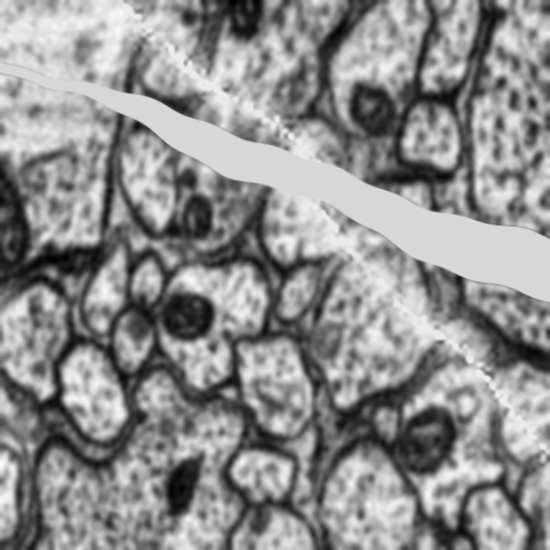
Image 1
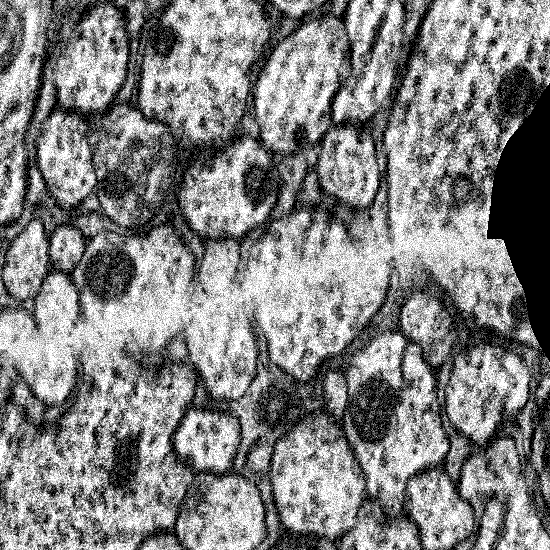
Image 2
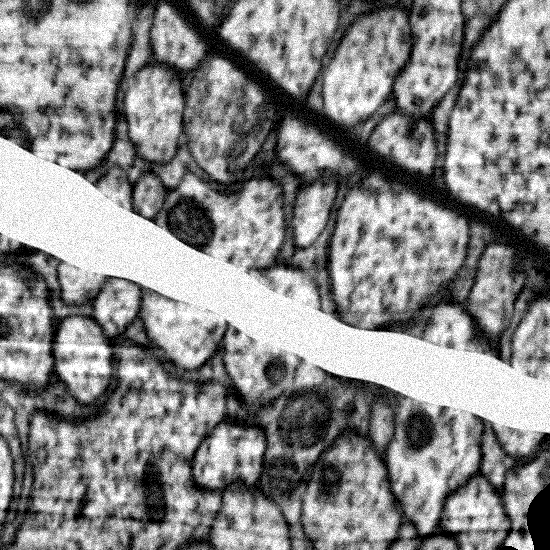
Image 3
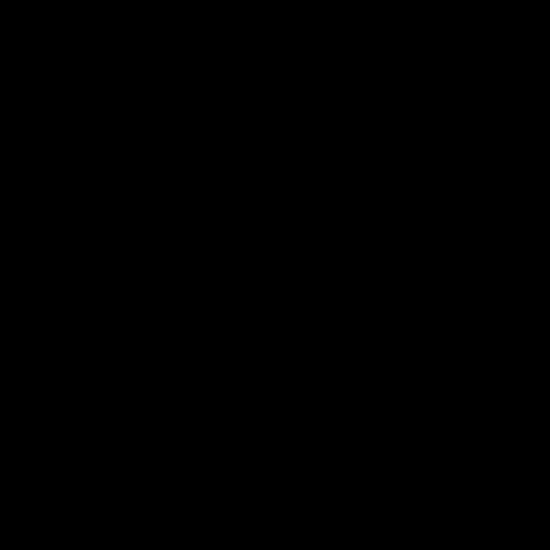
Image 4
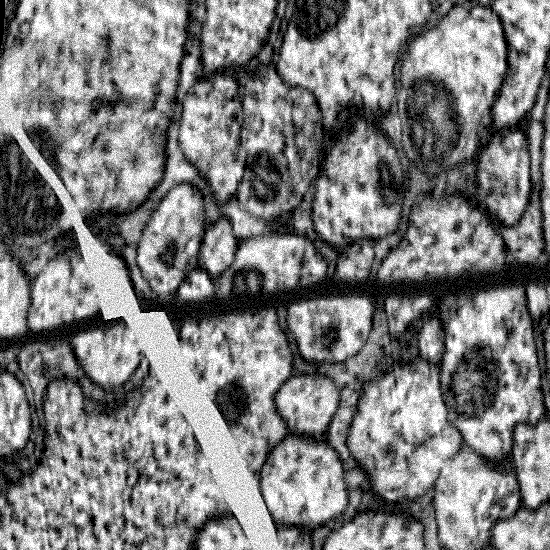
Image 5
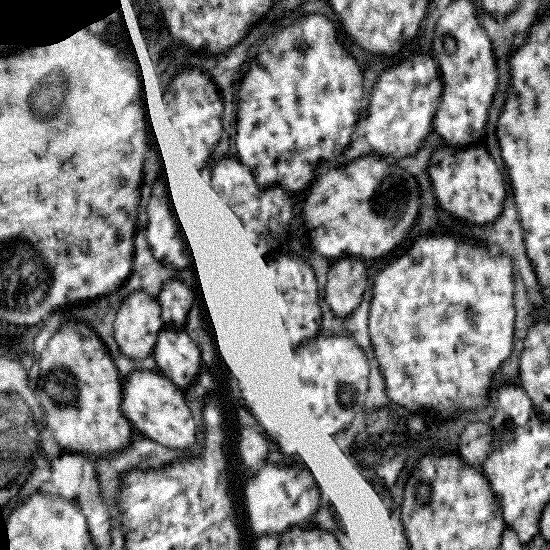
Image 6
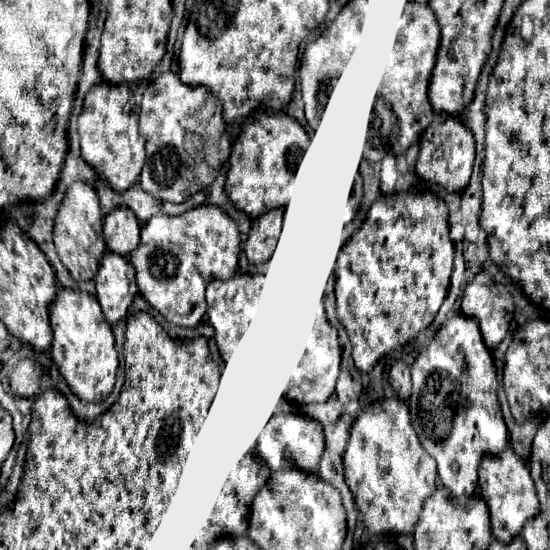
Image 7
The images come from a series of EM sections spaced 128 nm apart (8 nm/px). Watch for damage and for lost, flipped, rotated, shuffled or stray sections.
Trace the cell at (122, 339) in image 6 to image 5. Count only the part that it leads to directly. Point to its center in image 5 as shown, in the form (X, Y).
(170, 248)

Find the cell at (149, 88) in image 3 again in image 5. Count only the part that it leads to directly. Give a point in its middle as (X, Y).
(212, 119)

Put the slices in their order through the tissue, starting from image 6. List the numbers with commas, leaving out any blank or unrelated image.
6, 3, 2, 1, 7, 5

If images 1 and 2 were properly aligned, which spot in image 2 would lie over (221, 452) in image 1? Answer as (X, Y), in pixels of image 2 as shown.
(168, 415)

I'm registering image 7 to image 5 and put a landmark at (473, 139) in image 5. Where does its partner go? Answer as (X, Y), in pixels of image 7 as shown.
(414, 129)

